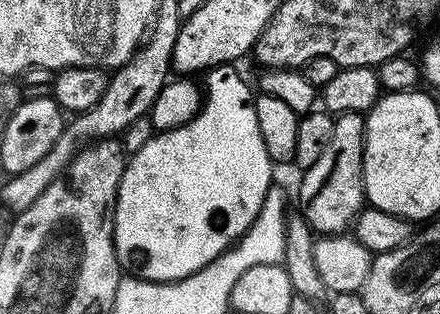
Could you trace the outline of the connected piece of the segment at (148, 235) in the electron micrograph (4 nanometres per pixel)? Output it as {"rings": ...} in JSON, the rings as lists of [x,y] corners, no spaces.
{"rings":[[[231,65],[213,67],[206,72],[207,87],[205,83],[205,94],[203,96],[203,106],[195,116],[185,125],[177,129],[160,131],[152,137],[148,143],[139,146],[139,152],[130,156],[127,167],[123,170],[119,192],[115,198],[115,252],[119,258],[120,268],[128,276],[154,283],[172,283],[178,279],[189,277],[197,273],[205,265],[212,263],[222,251],[227,251],[240,237],[247,232],[249,225],[261,213],[263,202],[267,196],[267,190],[273,185],[271,170],[273,164],[269,153],[265,153],[265,141],[261,141],[261,129],[257,129],[257,113],[253,102],[253,87],[246,83],[241,76],[235,72],[236,68]]]}

